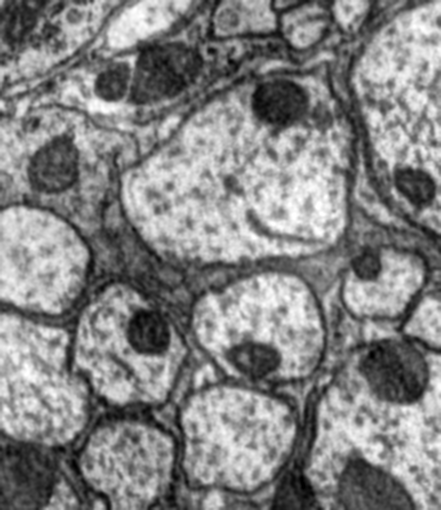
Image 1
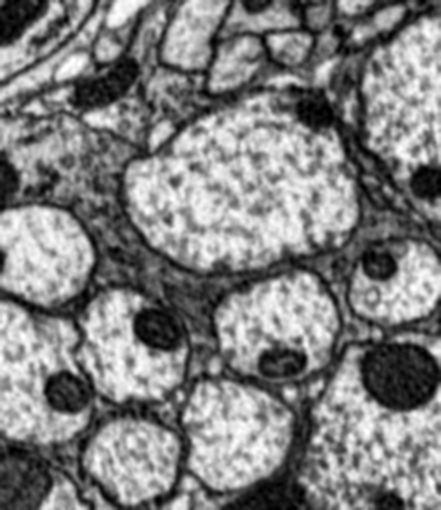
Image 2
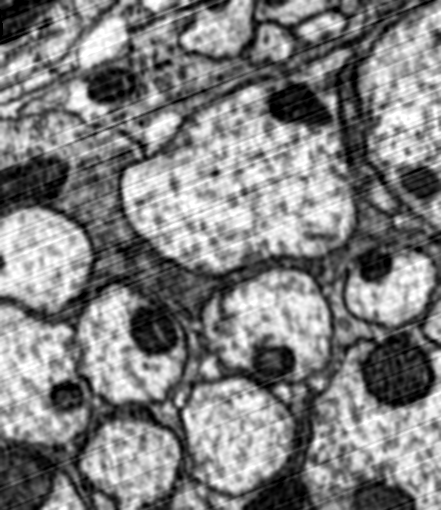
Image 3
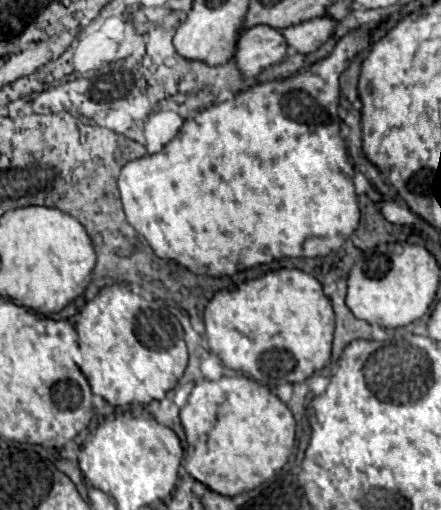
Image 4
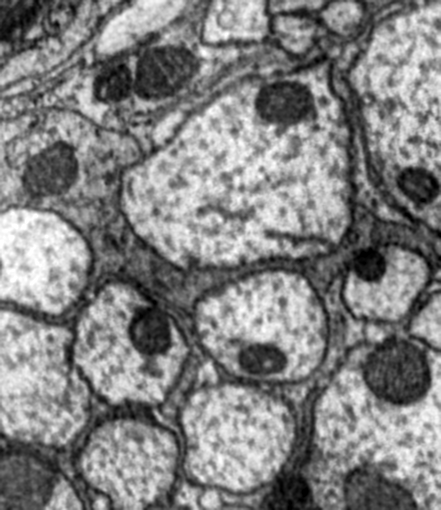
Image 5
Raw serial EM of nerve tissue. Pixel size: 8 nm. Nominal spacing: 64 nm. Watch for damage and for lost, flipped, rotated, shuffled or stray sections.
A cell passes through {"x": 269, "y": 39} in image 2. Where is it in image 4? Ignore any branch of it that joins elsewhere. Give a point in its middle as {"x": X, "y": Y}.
{"x": 308, "y": 38}

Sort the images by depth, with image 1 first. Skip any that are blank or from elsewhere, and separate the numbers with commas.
1, 5, 3, 4, 2

